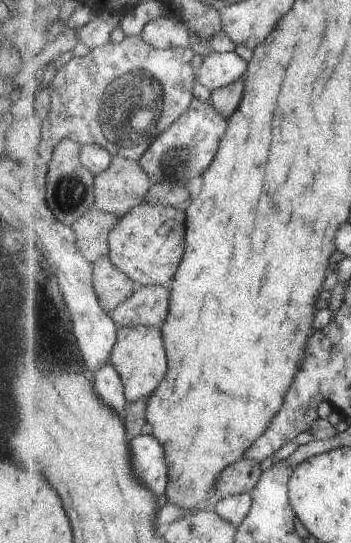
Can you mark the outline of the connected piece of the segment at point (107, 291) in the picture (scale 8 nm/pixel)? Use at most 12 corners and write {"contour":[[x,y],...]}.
{"contour":[[110,259],[93,263],[94,287],[111,314],[141,290]]}

